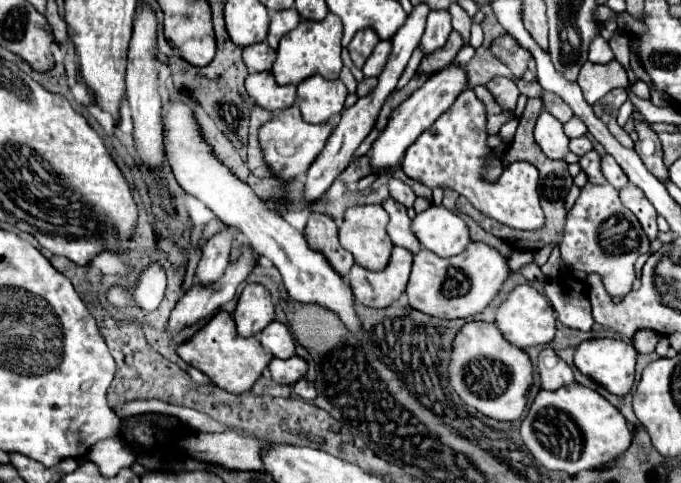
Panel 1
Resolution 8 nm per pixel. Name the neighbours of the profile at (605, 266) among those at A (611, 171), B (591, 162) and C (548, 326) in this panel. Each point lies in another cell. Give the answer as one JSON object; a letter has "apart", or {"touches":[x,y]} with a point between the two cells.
{"A":{"touches":[612,186]},"B":{"touches":[596,183]},"C":"apart"}

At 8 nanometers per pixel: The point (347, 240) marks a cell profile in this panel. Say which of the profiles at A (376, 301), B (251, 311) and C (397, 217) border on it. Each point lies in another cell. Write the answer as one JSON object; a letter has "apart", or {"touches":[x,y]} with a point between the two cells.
{"A":{"touches":[372,269]},"B":"apart","C":{"touches":[386,225]}}

